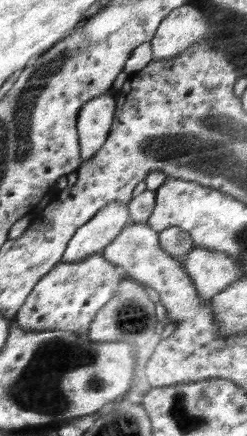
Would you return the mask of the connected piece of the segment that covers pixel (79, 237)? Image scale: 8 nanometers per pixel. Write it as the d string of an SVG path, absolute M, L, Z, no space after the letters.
M108 203L68 242L62 261L82 261L84 257L102 253L131 223L127 204Z

